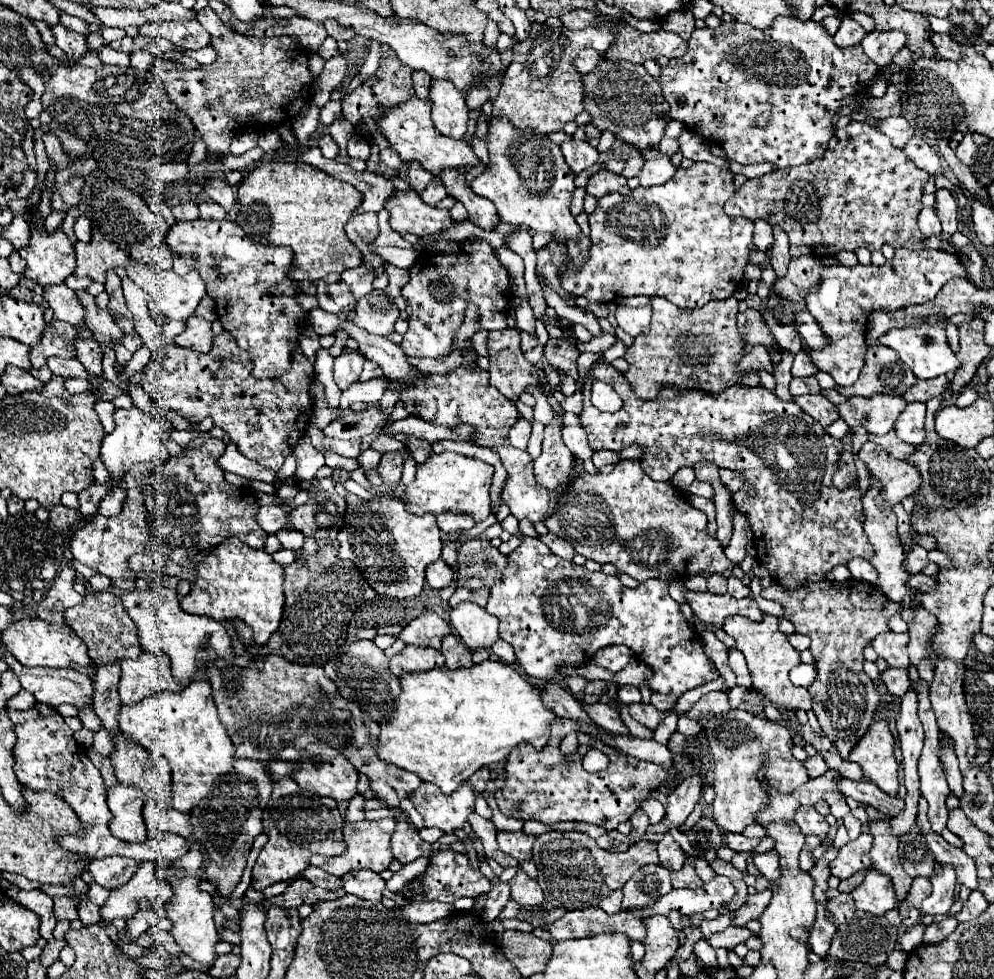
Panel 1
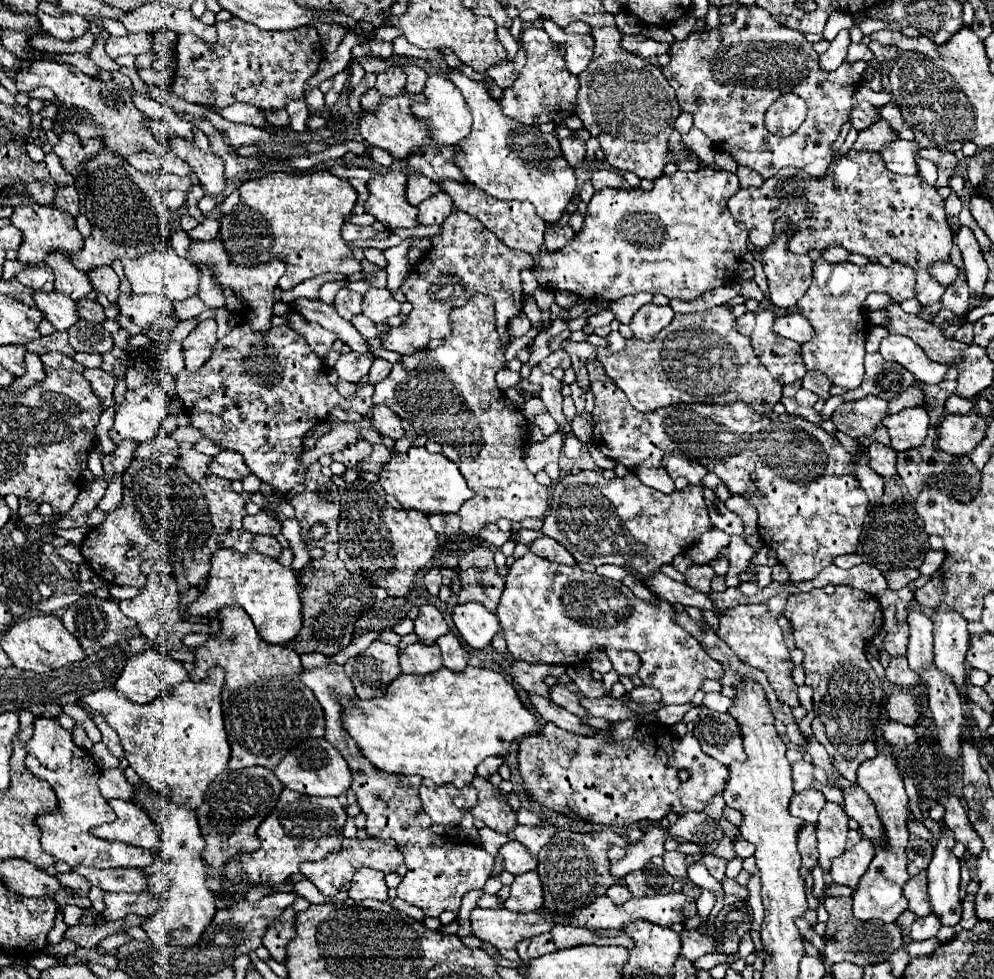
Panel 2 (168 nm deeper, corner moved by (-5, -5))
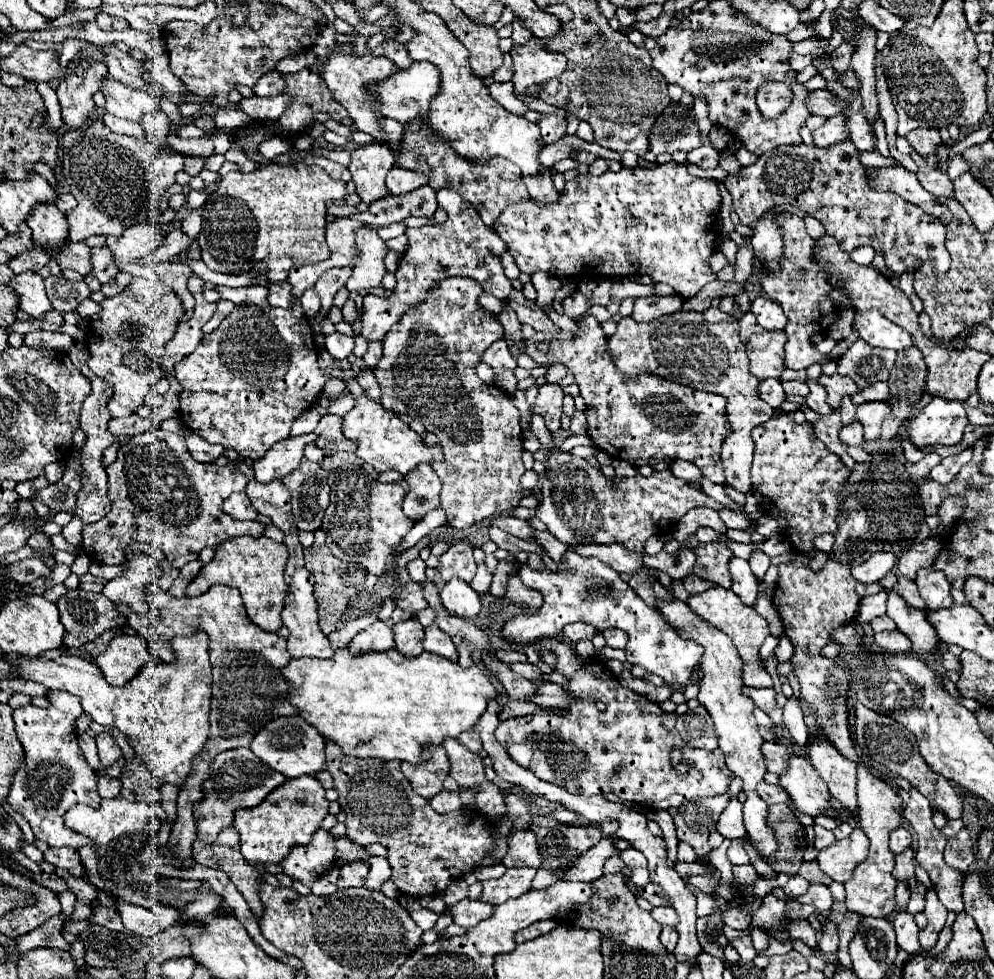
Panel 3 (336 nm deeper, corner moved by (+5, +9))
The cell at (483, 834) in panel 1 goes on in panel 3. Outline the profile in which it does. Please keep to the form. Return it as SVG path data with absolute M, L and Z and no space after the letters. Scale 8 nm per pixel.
M513 830L507 838L507 854L503 856L503 864L507 868L533 866L539 868L541 854L537 848L535 834L531 830Z

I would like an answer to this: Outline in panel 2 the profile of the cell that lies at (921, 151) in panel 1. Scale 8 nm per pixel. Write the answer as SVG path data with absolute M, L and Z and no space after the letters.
M893 140L883 148L879 154L883 156L883 164L887 170L895 174L915 174L917 172L917 154L915 154L917 144L913 140Z

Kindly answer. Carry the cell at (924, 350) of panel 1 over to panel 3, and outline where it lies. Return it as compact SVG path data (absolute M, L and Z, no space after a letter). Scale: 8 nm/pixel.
M877 310L863 312L863 314L859 312L855 316L853 328L859 330L859 338L863 338L869 346L891 348L891 350L897 350L897 352L909 350L913 346L911 334L907 330L899 328L897 324L889 322Z

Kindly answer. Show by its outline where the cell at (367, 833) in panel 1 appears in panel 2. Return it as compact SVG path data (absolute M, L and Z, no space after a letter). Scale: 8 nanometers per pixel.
M343 838L341 850L327 856L327 860L321 862L303 862L299 872L317 886L317 890L323 896L335 896L339 892L339 886L349 884L351 876L359 870L359 868L373 868L373 870L381 870L381 872L395 872L399 866L403 864L403 856L399 854L397 846L393 842L385 844L381 840L375 838L367 838L367 840L359 840L359 838Z

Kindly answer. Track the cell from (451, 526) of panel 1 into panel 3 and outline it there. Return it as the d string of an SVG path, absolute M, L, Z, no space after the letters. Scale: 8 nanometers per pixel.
M421 463L417 470L411 470L405 480L409 482L409 492L403 502L403 514L411 520L421 520L429 510L439 506L441 481L427 463Z

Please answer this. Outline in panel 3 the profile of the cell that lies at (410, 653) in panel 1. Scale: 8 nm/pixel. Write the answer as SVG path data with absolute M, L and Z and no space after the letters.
M411 618L407 622L395 624L393 626L393 632L395 632L397 650L405 658L415 658L415 656L419 656L423 652L423 636L425 636L425 630L419 624L419 620Z

